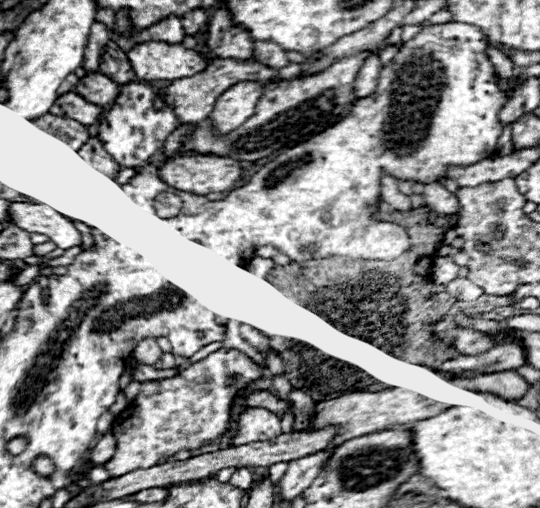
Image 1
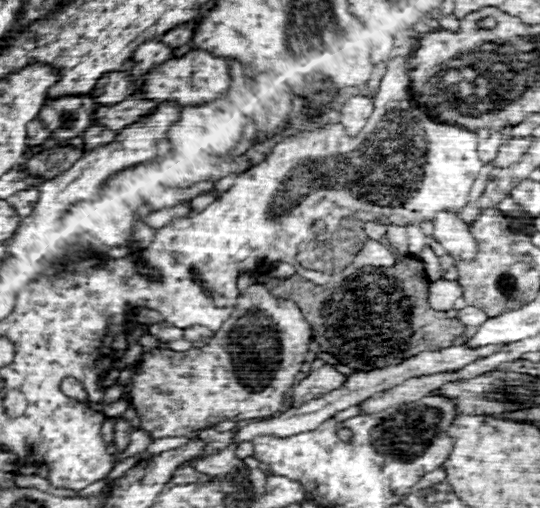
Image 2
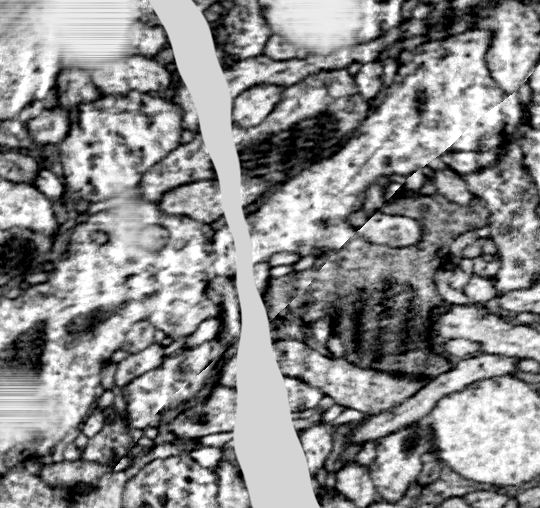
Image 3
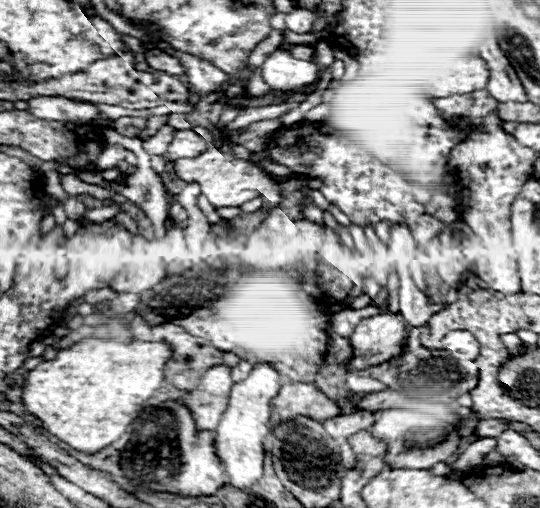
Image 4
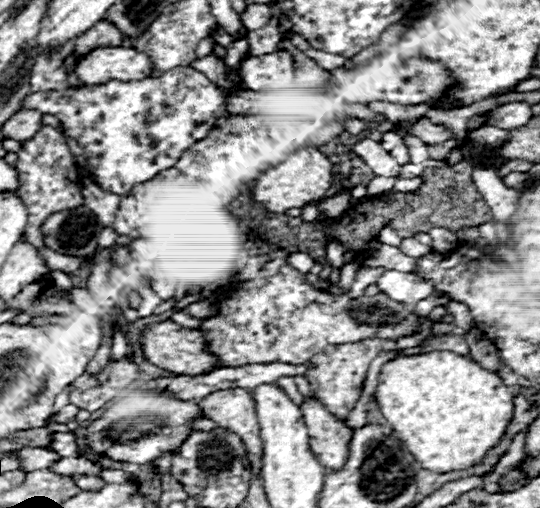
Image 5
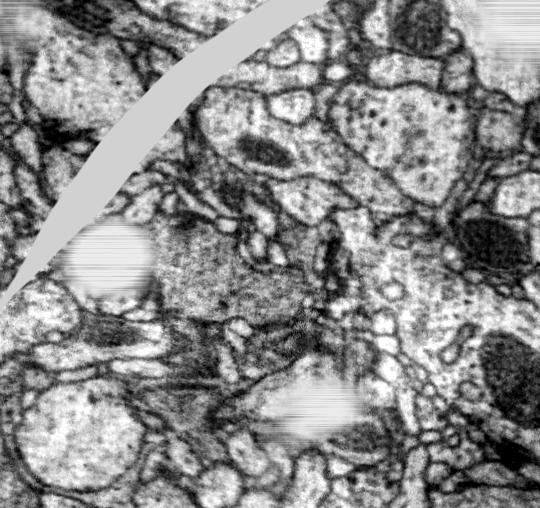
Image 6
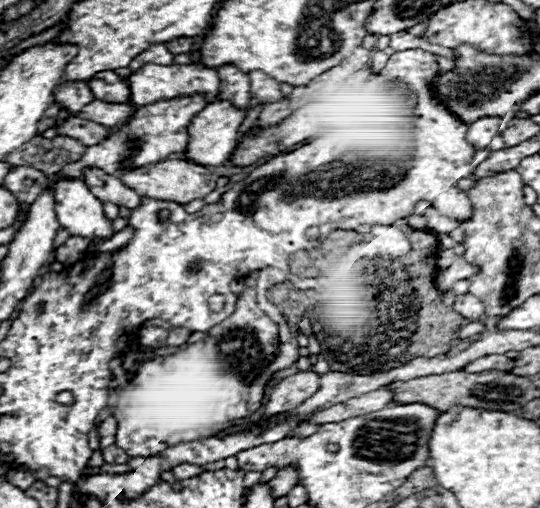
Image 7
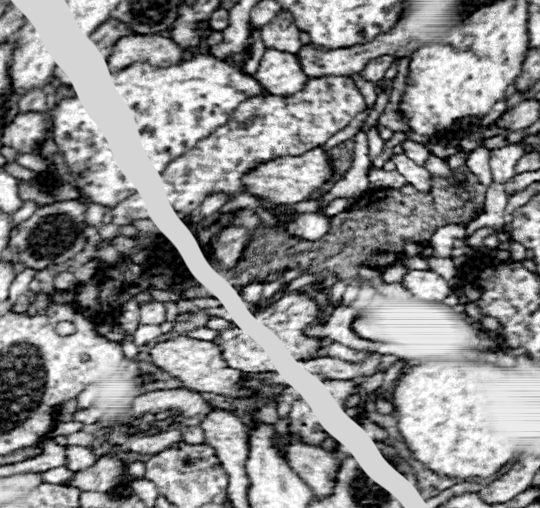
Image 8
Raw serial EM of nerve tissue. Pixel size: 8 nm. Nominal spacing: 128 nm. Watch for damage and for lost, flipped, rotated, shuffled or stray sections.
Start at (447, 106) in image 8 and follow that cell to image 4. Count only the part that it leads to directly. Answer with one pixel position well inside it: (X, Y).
(50, 34)

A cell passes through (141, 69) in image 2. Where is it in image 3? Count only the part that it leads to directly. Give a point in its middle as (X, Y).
(141, 40)

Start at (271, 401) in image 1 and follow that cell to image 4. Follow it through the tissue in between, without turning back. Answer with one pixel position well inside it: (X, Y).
(379, 339)

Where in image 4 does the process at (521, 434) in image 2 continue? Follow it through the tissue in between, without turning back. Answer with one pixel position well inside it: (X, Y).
(88, 395)

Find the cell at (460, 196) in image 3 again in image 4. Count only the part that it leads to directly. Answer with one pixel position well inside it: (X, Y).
(188, 144)

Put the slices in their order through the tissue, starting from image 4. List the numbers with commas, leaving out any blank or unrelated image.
4, 5, 8, 6, 3, 1, 7, 2

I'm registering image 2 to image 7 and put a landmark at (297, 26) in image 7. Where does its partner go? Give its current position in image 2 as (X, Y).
(300, 8)

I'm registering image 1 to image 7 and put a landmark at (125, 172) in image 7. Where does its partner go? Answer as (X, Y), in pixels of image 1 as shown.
(131, 158)

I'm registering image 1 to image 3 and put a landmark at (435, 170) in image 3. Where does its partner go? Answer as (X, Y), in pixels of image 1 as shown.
(416, 173)

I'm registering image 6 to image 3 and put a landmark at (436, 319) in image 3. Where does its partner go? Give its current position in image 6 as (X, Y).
(137, 339)

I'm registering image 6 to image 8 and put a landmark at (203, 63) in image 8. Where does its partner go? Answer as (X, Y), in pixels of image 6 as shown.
(358, 82)

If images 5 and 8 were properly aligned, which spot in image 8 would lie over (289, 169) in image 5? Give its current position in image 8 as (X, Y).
(310, 161)

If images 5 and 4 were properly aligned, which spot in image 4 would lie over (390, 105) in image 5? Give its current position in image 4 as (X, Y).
(153, 104)

